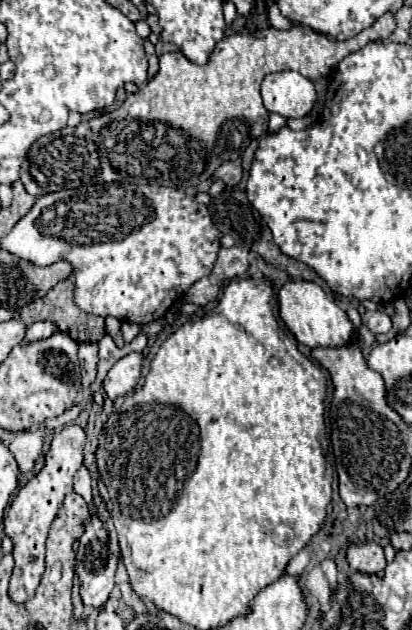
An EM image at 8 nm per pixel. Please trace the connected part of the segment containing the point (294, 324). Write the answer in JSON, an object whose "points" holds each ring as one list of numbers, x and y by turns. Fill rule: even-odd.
{"points":[[286,281,278,291,278,311,294,337,308,347,342,347,352,341,354,327,346,313,312,281]]}

